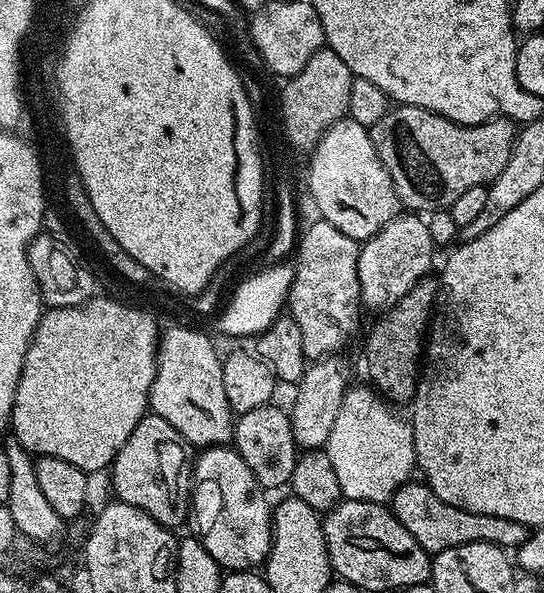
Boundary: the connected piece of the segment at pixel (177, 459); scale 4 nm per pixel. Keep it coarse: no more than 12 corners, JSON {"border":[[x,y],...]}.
{"border":[[147,414],[108,469],[121,503],[178,530],[192,452]]}

